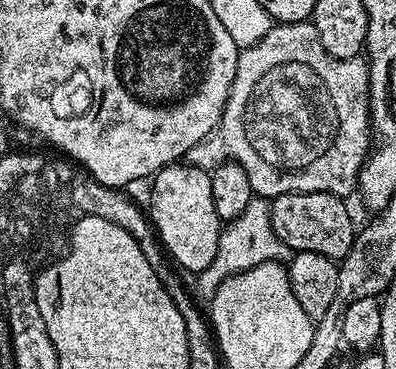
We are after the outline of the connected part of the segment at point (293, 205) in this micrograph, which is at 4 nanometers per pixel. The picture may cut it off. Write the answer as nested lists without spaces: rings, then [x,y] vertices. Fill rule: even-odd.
[[[291,192],[271,201],[272,234],[277,241],[289,244],[296,252],[313,252],[342,261],[351,250],[357,233],[345,201],[329,192]]]

